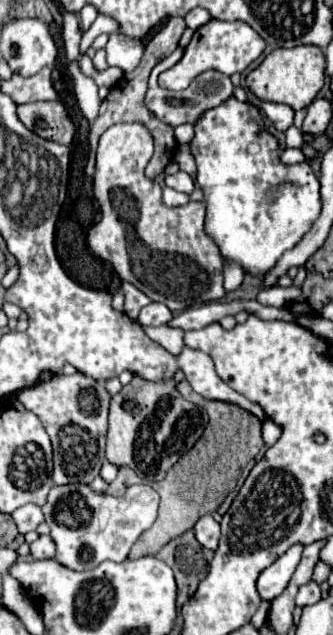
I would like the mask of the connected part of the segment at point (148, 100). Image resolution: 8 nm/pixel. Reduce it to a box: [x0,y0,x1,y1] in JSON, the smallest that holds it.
[144,48,232,126]

